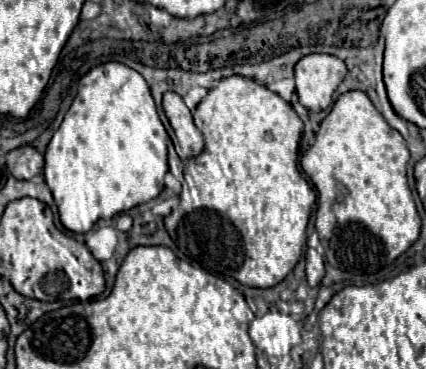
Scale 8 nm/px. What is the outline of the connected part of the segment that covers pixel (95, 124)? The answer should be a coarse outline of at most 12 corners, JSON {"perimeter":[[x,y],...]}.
{"perimeter":[[136,70],[82,76],[44,154],[62,226],[154,200],[168,139]]}

